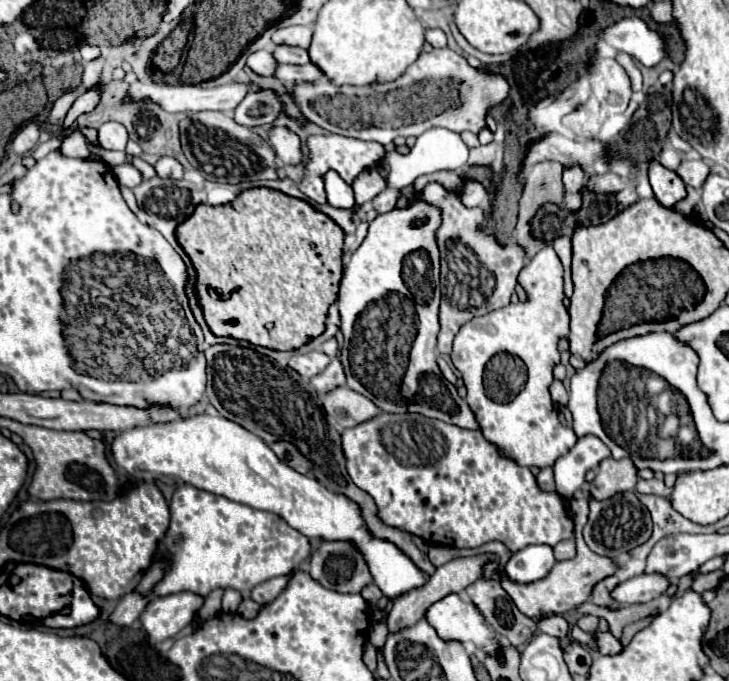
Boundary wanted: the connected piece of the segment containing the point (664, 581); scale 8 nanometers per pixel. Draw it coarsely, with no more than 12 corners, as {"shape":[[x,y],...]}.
{"shape":[[644,573],[620,583],[612,597],[622,605],[666,593],[670,579]]}

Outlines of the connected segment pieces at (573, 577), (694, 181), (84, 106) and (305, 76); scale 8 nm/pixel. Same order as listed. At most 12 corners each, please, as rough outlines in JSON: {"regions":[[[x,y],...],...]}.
{"regions":[[[576,535],[576,557],[528,585],[499,583],[538,619],[588,601],[614,561]],[[684,159],[676,173],[686,185],[700,189],[710,175],[702,159]],[[96,85],[76,99],[63,127],[72,127],[78,116],[97,106],[100,90]],[[276,63],[274,77],[290,85],[294,81],[318,81],[316,65]]]}

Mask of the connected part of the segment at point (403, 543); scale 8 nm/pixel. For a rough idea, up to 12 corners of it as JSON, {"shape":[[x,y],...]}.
{"shape":[[240,341],[210,345],[206,397],[362,507],[426,575],[428,543],[378,517],[350,481],[340,427],[312,385]]}

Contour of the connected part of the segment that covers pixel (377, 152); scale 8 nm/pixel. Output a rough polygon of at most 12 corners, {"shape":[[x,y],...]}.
{"shape":[[312,135],[300,189],[327,202],[322,173],[346,183],[385,156],[378,142]]}

